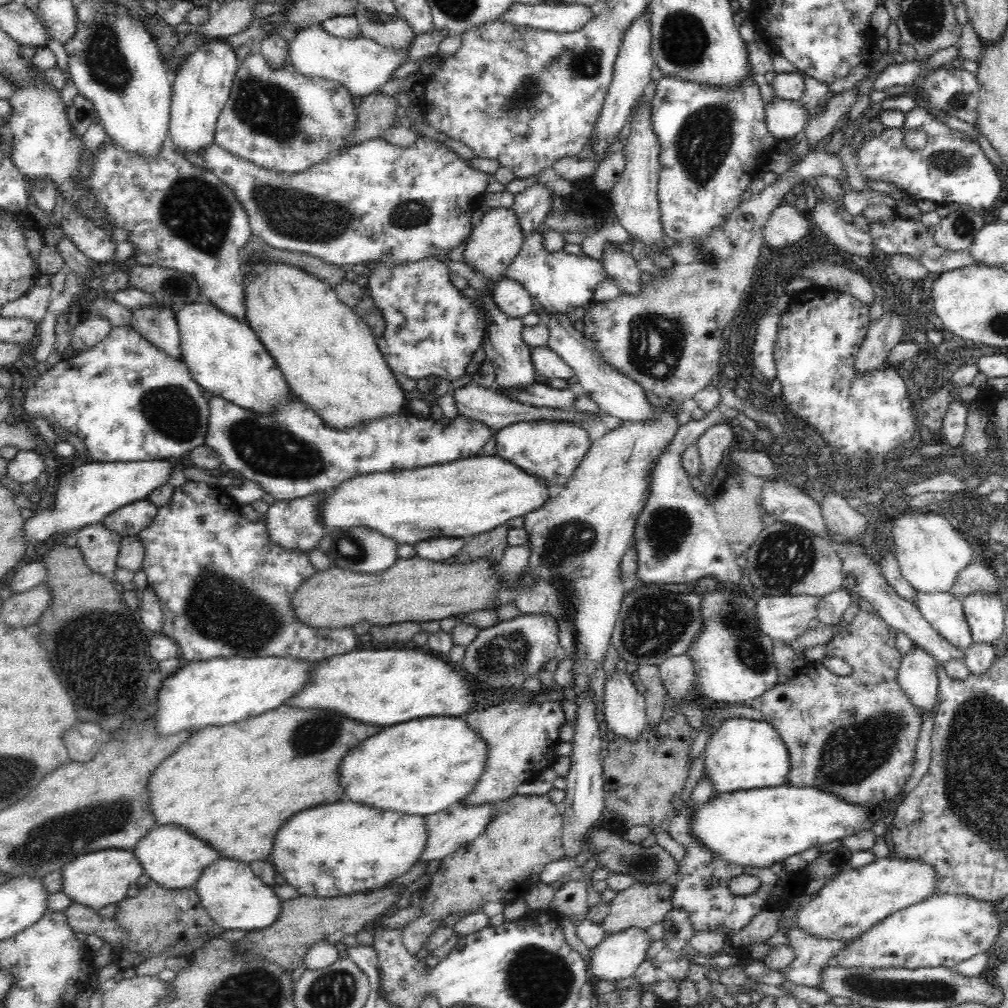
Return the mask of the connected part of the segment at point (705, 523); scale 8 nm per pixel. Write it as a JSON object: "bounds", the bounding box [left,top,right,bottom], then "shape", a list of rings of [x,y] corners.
{"bounds":[633,403,742,584],"shape":[[[719,403],[718,407],[706,412],[703,420],[691,418],[686,425],[677,427],[673,439],[657,457],[657,464],[649,473],[649,498],[638,514],[633,535],[640,584],[690,584],[703,576],[718,576],[718,580],[725,584],[738,584],[742,580],[736,556],[730,550],[731,544],[720,529],[709,500],[696,494],[695,485],[685,472],[681,457],[706,428],[724,418],[723,409]]]}

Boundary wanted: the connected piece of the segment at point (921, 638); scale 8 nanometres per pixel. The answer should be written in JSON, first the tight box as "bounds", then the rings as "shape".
{"bounds":[833,544,964,663],"shape":[[[833,544],[833,547],[843,562],[844,580],[842,586],[844,589],[853,594],[854,597],[860,596],[864,600],[868,600],[888,626],[907,634],[908,638],[913,641],[913,644],[922,647],[935,660],[940,660],[942,663],[948,662],[949,660],[964,660],[964,648],[960,649],[952,646],[930,626],[930,623],[926,621],[917,606],[913,606],[910,602],[896,595],[896,591],[880,575],[880,570],[878,570],[880,563],[878,559],[870,559],[862,547],[855,546],[855,544],[838,544],[838,546],[837,544]]]}

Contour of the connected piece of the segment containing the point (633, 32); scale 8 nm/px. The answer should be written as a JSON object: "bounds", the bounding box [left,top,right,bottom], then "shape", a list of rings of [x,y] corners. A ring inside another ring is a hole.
{"bounds":[594,9,654,154],"shape":[[[645,9],[637,20],[630,24],[621,41],[609,89],[594,128],[594,138],[596,138],[595,154],[602,154],[608,146],[614,143],[614,137],[624,128],[632,106],[640,99],[644,87],[651,81],[650,75],[654,68],[651,42],[650,20],[648,19],[647,9]]]}

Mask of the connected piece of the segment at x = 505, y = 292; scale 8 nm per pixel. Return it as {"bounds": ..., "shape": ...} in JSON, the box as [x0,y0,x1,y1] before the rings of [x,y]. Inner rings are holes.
{"bounds":[494,277,532,319],"shape":[[[507,277],[494,284],[494,302],[510,318],[520,319],[532,312],[532,295],[523,284]]]}

